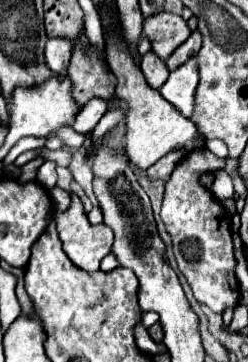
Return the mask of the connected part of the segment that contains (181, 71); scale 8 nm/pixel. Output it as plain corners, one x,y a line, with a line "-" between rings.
193,55
193,57
187,61
187,65
181,65
181,67
177,67
175,71
171,71
167,83
159,89
159,93
161,93
177,111
181,111
187,119
191,119
197,83
199,83
197,55

